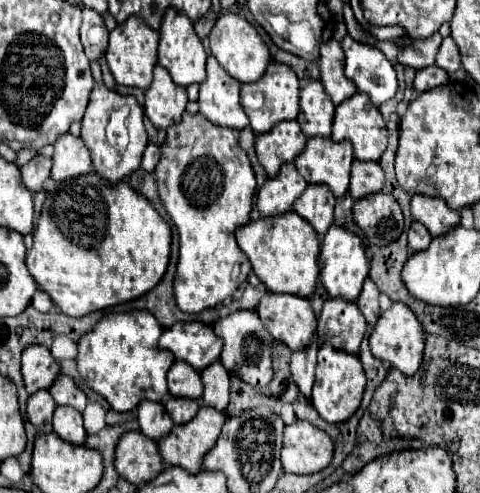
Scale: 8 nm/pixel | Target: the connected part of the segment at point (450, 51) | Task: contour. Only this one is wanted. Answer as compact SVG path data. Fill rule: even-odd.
M444 37L444 39L442 39L440 51L436 53L436 65L442 67L442 69L448 71L448 73L460 69L460 53L458 53L456 43L454 43L450 37Z

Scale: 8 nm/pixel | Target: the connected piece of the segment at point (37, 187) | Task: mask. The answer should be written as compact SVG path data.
M38 155L30 163L26 163L24 167L20 167L22 181L24 181L26 189L30 189L32 193L42 191L44 181L50 177L50 167L52 167L52 161L46 155Z

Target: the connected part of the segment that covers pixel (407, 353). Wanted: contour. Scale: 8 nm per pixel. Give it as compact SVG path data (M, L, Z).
M392 303L392 307L380 315L370 335L370 349L380 361L388 361L404 375L414 375L424 355L424 329L416 315L412 313L412 309L408 309L404 303Z

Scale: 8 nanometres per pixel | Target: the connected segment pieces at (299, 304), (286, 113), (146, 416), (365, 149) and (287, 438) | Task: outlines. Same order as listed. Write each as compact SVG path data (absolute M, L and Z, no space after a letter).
M266 293L256 309L264 327L272 337L284 343L290 351L300 351L312 343L316 335L316 313L308 299L286 295L286 293Z
M272 61L268 65L268 69L262 75L260 81L256 81L256 83L244 83L242 85L242 91L240 91L240 101L242 101L244 113L250 119L250 127L254 129L254 133L256 135L268 133L280 121L296 119L296 115L300 111L298 93L300 93L300 85L298 85L296 73L288 65L276 63L276 61Z
M142 401L140 403L138 423L140 423L140 431L154 441L166 437L174 427L174 423L172 423L170 415L166 413L164 405L162 403L152 403L152 401Z
M356 93L350 99L342 101L336 107L336 117L334 117L334 129L332 129L332 141L352 141L354 145L354 157L360 161L378 161L388 145L388 131L386 123L372 101L368 101L368 93Z
M296 421L284 429L282 467L286 473L310 475L330 465L334 443L330 435L308 421Z

